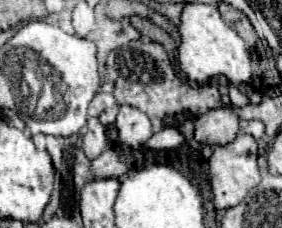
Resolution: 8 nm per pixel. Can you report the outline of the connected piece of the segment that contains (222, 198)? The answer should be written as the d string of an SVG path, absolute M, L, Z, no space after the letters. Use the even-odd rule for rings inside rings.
M240 132L234 142L226 146L216 146L208 166L210 166L210 186L214 194L214 208L216 210L228 210L234 204L240 204L260 182L260 170L258 170L258 146L256 140L250 134Z

